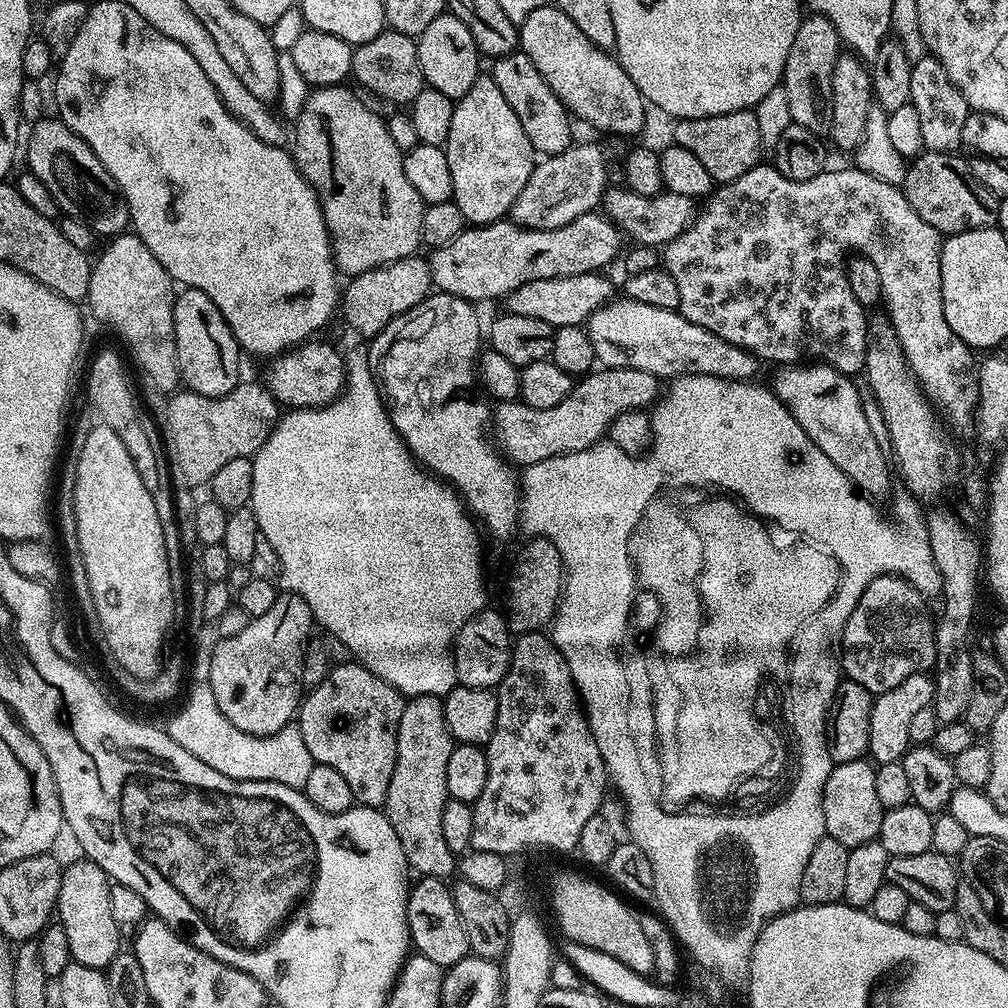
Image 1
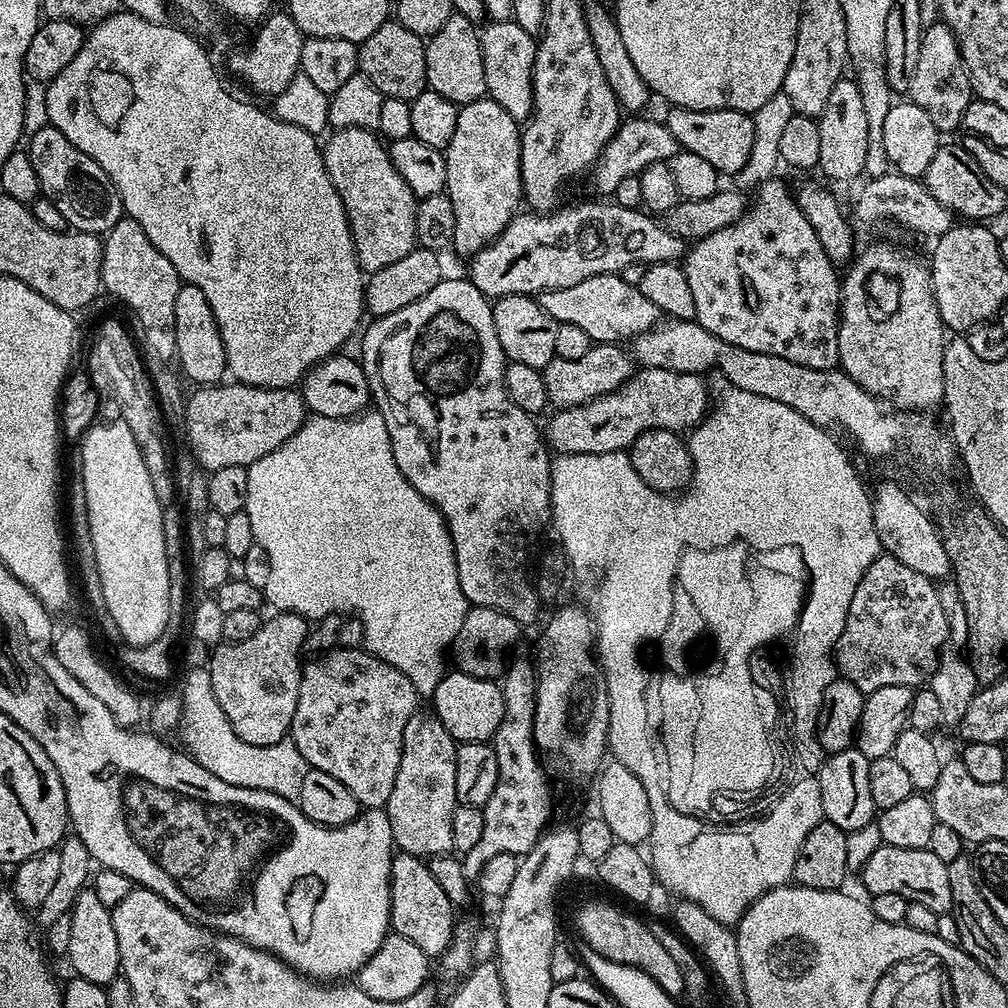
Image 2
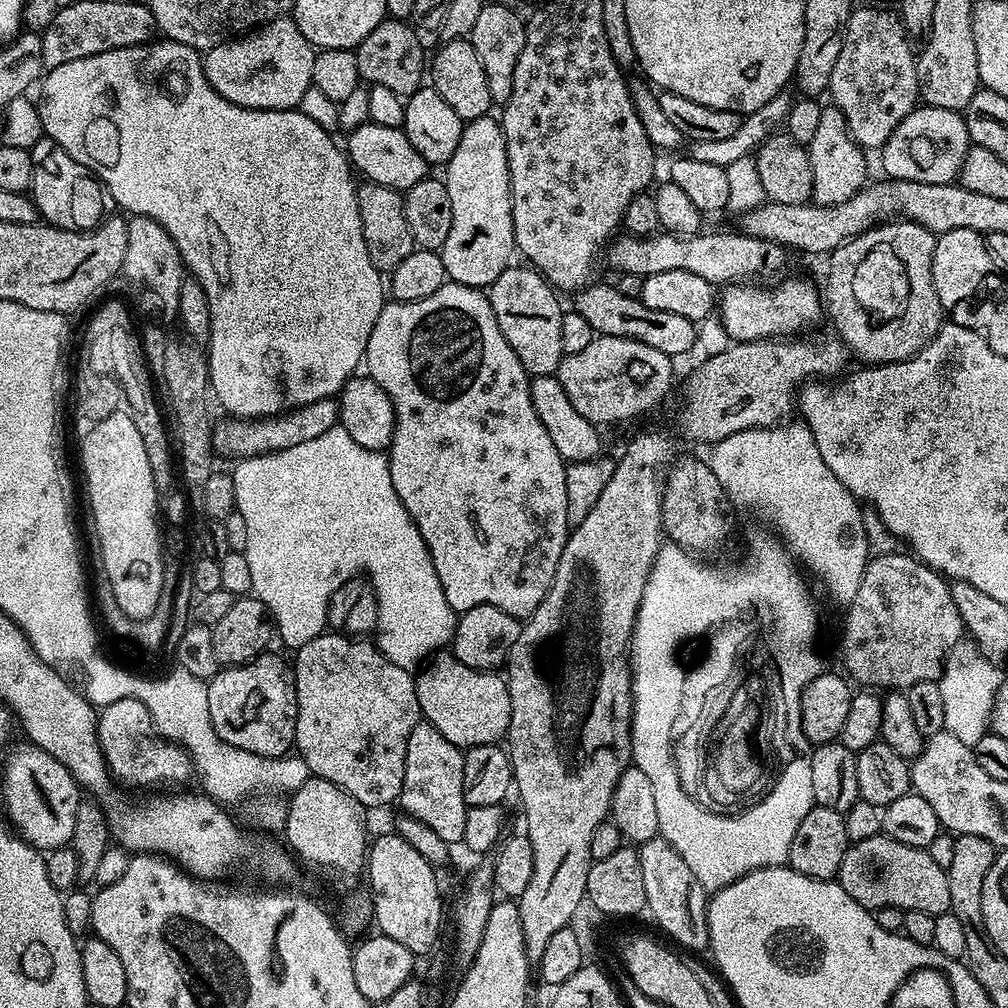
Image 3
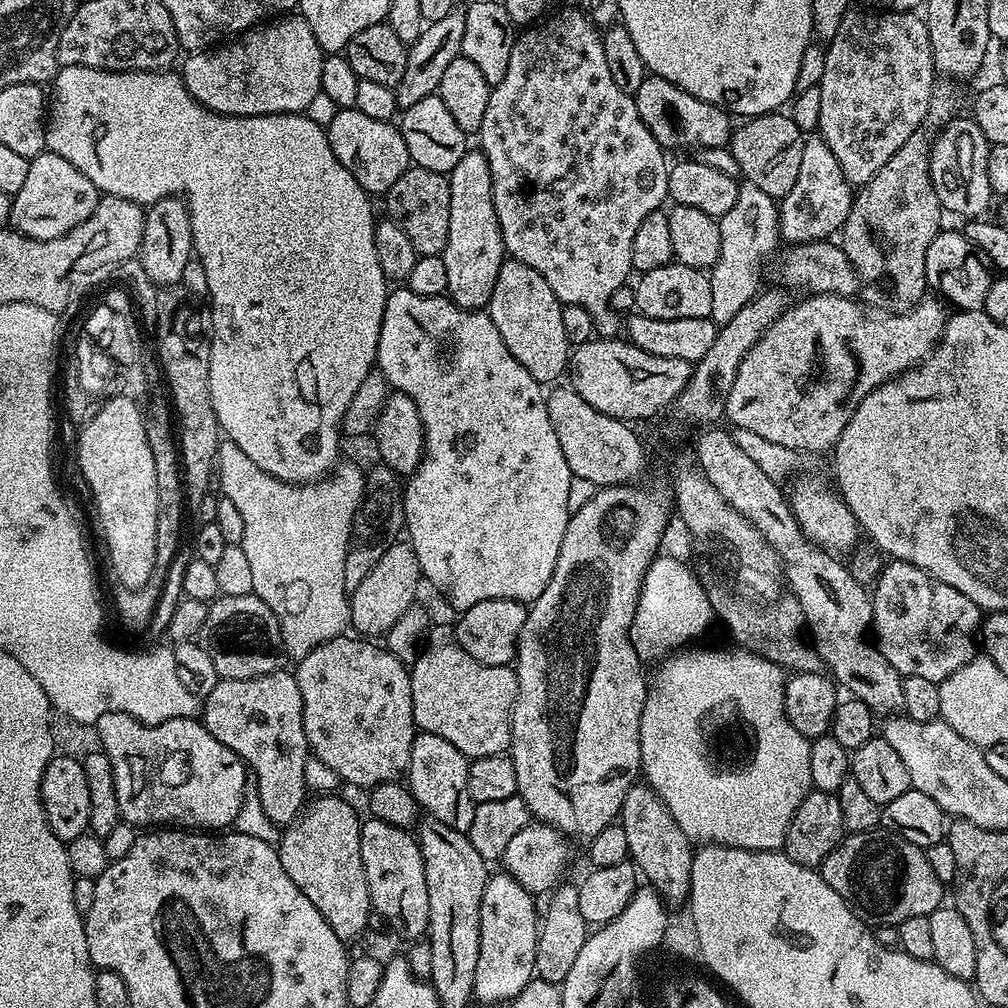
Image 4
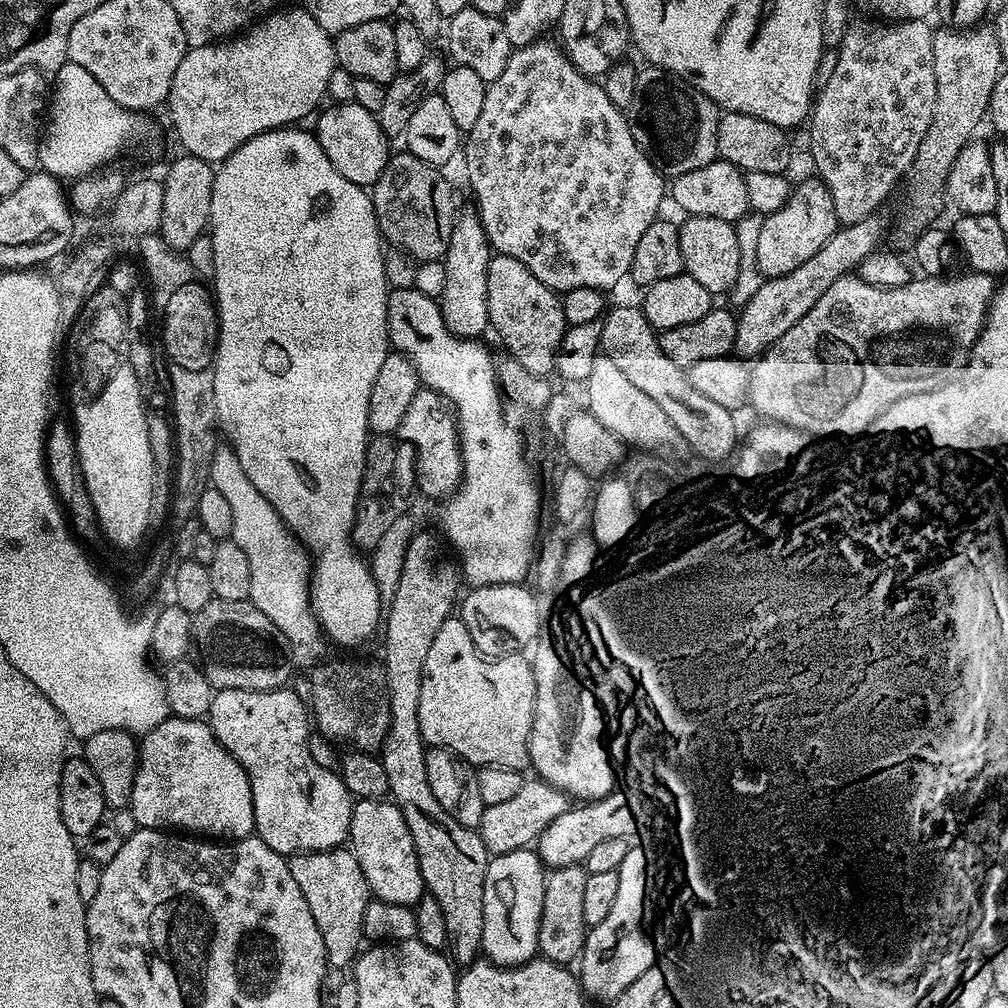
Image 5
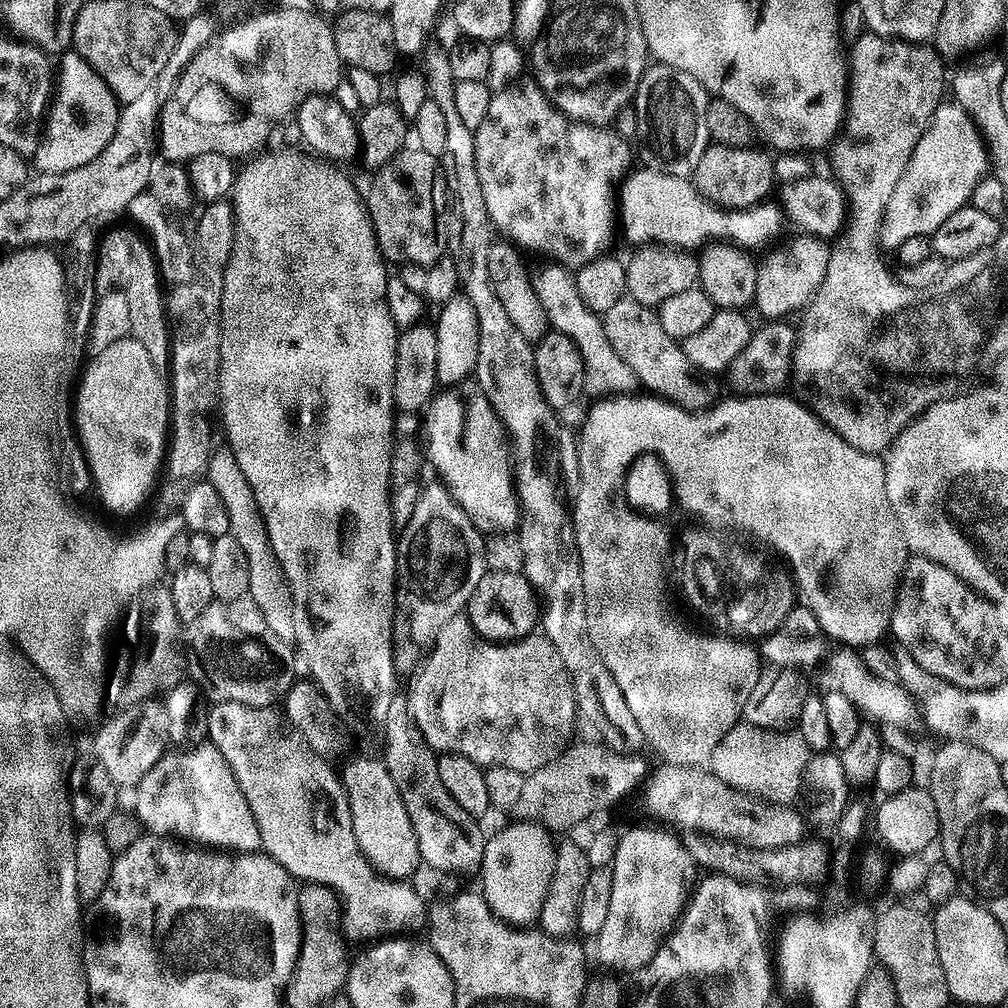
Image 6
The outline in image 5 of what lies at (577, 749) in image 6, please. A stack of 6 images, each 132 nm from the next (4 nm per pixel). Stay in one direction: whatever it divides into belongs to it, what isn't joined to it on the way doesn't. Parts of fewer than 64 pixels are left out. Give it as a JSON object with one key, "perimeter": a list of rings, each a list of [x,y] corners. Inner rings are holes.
{"perimeter":[[[539,778],[525,779],[518,794],[514,794],[506,802],[497,802],[484,809],[478,829],[482,846],[486,846],[489,857],[494,857],[535,845],[542,830],[546,830],[546,826],[550,826],[550,822],[554,822],[560,814],[566,814],[569,807],[570,797],[560,788]]]}

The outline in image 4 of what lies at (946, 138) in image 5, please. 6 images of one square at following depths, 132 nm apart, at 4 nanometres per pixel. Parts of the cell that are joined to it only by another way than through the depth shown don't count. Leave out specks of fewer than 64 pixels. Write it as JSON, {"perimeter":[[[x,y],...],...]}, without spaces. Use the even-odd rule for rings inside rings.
{"perimeter":[[[948,78],[941,79],[933,87],[930,110],[918,130],[906,138],[904,145],[878,174],[874,174],[872,181],[852,197],[850,214],[842,229],[842,247],[861,282],[859,299],[877,313],[909,312],[929,291],[926,250],[942,231],[942,209],[930,178],[928,154],[936,133],[957,119],[960,92],[955,87],[959,88]]]}

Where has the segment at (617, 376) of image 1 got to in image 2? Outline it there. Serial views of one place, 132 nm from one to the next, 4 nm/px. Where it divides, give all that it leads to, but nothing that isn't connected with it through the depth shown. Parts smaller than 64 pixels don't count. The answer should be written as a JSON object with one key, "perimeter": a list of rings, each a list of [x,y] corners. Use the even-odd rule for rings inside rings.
{"perimeter":[[[641,367],[633,371],[632,377],[610,394],[602,394],[582,406],[570,406],[553,411],[546,428],[546,443],[553,453],[570,454],[610,454],[624,452],[632,447],[634,438],[646,430],[665,428],[679,434],[687,433],[704,419],[710,408],[710,388],[704,385],[705,377],[694,372],[675,372],[661,368]]]}

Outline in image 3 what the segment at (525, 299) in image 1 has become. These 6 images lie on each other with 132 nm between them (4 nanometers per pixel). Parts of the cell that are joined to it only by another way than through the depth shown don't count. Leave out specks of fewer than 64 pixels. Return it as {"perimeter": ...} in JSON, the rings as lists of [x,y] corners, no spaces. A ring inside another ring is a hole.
{"perimeter":[[[593,282],[575,293],[574,300],[574,310],[582,314],[586,322],[590,322],[593,333],[646,342],[646,346],[654,346],[654,350],[662,350],[662,354],[673,358],[684,356],[691,348],[697,347],[697,325],[690,318],[666,314],[663,310],[650,310],[650,306],[646,306],[640,299],[625,296],[611,283]]]}

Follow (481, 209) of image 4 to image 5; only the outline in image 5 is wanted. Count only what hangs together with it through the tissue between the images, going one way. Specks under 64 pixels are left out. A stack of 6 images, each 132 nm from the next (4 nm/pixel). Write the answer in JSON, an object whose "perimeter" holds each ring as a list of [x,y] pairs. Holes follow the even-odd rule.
{"perimeter":[[[475,211],[457,215],[456,225],[450,234],[450,246],[444,255],[444,269],[446,270],[446,286],[439,298],[442,322],[456,336],[464,340],[475,340],[483,337],[483,332],[489,331],[488,322],[488,287],[486,274],[488,263],[492,261],[493,250],[486,238],[486,230],[482,226],[480,217]]]}

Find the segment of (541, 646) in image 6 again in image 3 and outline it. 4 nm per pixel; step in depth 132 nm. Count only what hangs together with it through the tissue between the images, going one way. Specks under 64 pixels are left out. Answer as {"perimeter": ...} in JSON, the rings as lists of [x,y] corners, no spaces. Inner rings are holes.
{"perimeter":[[[451,651],[435,653],[416,676],[421,717],[461,750],[503,741],[510,726],[510,694],[507,679],[496,675],[500,674],[466,666]]]}

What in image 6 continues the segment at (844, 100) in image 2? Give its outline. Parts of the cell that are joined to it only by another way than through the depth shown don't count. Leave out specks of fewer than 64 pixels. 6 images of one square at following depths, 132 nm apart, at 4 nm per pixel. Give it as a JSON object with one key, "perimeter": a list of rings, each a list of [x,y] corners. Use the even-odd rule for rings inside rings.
{"perimeter":[[[796,234],[785,244],[777,243],[773,252],[768,252],[756,266],[756,298],[754,308],[769,321],[788,318],[791,312],[799,313],[812,300],[826,278],[826,262],[830,262],[830,248],[819,236]]]}

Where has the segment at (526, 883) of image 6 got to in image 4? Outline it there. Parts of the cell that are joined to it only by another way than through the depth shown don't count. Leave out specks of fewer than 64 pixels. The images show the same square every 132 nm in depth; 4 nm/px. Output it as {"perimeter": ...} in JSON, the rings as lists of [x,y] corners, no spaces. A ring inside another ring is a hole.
{"perimeter":[[[500,870],[489,875],[482,894],[478,970],[474,970],[474,996],[484,1004],[513,1000],[534,979],[536,971],[537,901],[513,876]]]}

